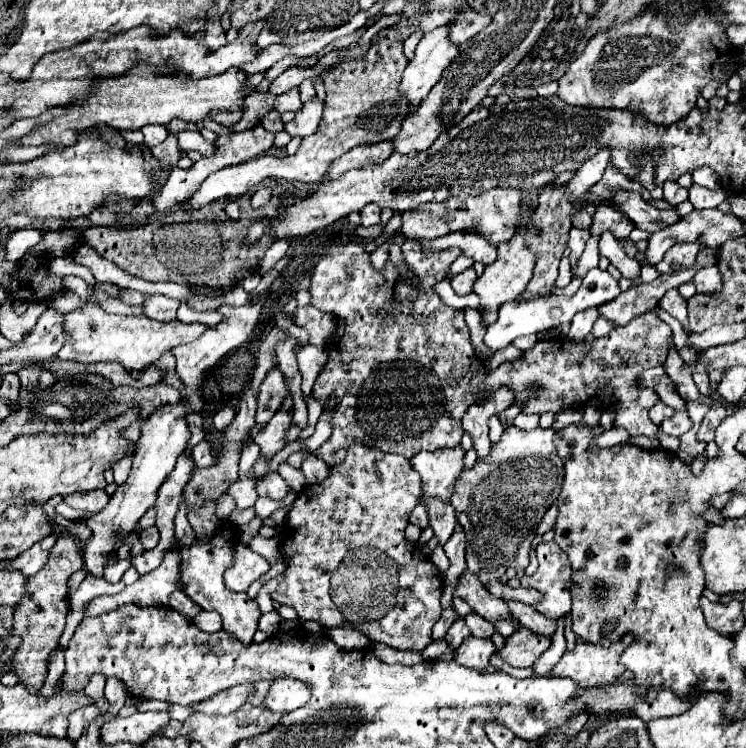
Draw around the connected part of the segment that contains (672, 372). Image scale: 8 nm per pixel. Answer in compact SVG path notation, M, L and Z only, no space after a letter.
M670 343L670 351L666 359L665 372L671 378L672 382L677 386L677 392L685 398L685 400L699 400L703 404L709 404L713 406L713 400L707 396L707 398L701 398L699 396L699 390L693 382L691 373L689 372L685 362L680 357L676 346Z

